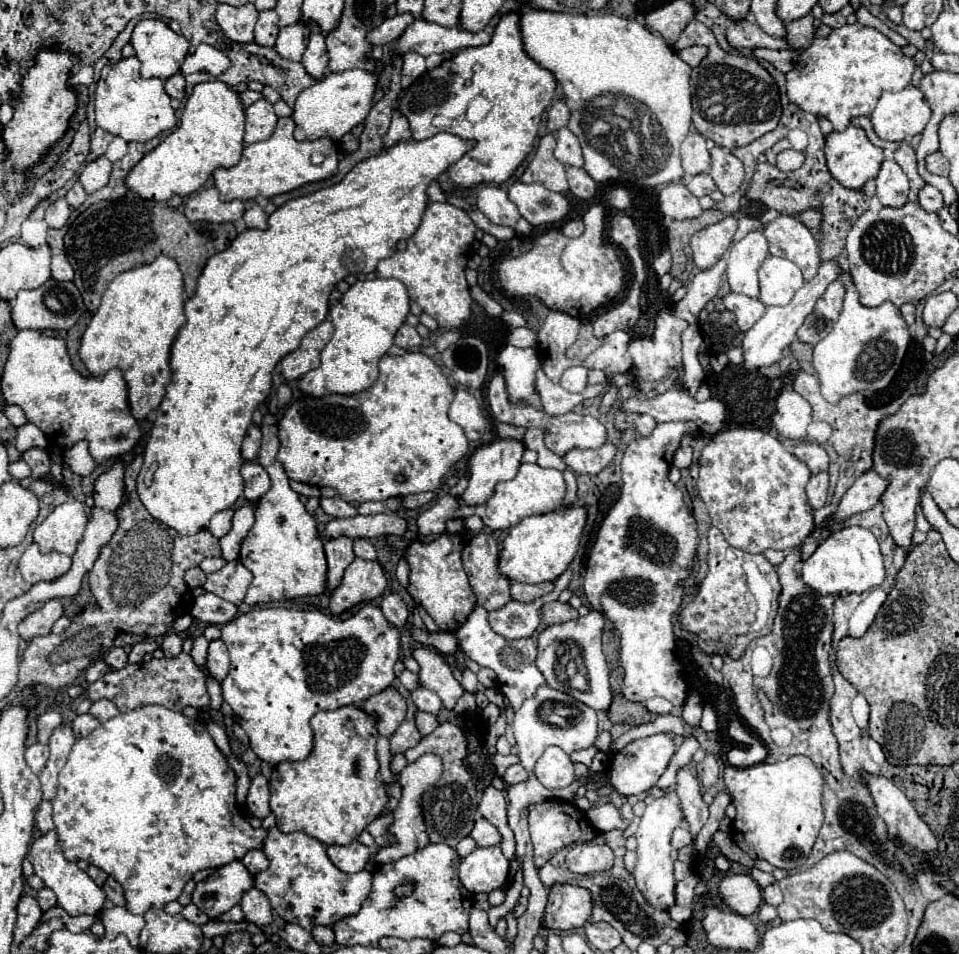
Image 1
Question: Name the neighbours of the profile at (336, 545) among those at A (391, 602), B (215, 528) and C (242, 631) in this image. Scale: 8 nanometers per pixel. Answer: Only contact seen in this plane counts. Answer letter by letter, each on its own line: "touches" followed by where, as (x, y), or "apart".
A: apart
B: apart
C: apart

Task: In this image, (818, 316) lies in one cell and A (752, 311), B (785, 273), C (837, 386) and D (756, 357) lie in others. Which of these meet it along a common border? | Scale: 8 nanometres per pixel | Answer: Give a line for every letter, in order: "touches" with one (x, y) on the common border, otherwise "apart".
A: apart
B: apart
C: touches (838, 316)
D: touches (815, 303)

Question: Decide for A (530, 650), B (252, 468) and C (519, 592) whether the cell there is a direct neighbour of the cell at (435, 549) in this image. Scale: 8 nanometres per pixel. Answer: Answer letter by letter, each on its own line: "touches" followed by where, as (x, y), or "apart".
A: touches (466, 618)
B: apart
C: apart

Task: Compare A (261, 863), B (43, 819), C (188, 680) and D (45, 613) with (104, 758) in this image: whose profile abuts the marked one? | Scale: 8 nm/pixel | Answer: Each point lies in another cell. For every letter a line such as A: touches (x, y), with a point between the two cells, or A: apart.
A: touches (250, 850)
B: touches (52, 816)
C: touches (152, 704)
D: apart

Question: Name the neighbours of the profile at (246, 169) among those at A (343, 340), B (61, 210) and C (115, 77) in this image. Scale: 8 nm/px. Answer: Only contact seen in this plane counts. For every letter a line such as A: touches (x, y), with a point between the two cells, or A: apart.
A: apart
B: apart
C: apart

